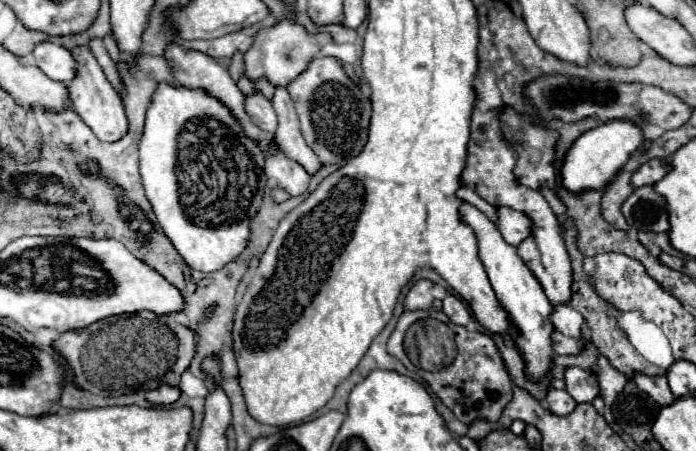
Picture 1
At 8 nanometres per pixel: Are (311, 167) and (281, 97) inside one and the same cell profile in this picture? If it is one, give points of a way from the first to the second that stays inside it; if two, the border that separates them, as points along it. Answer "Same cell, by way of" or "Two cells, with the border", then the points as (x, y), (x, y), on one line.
Same cell, by way of (293, 146)

